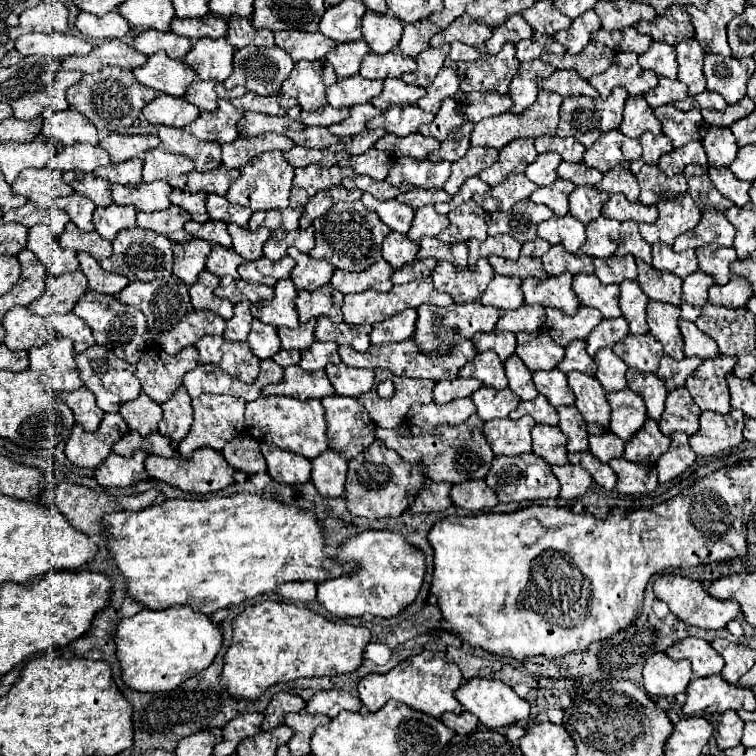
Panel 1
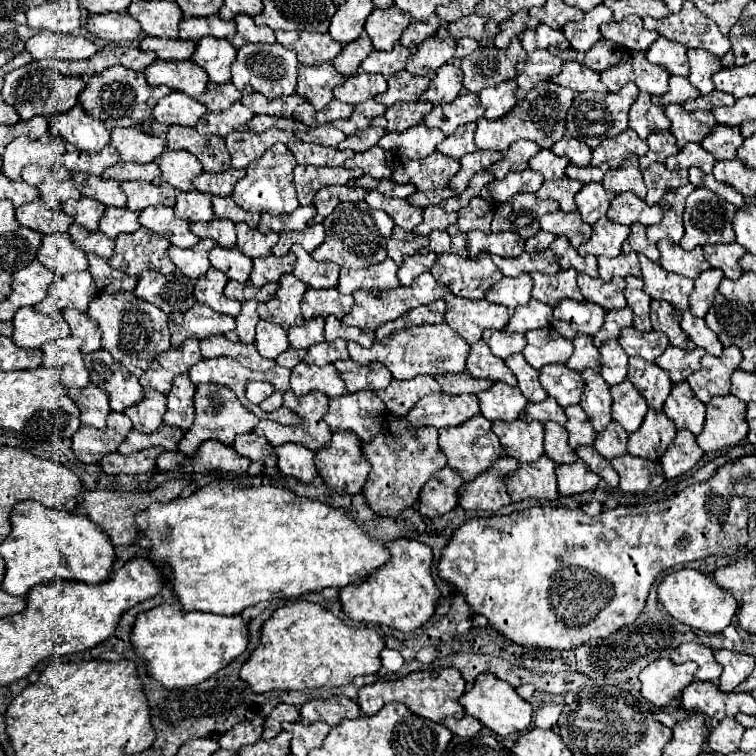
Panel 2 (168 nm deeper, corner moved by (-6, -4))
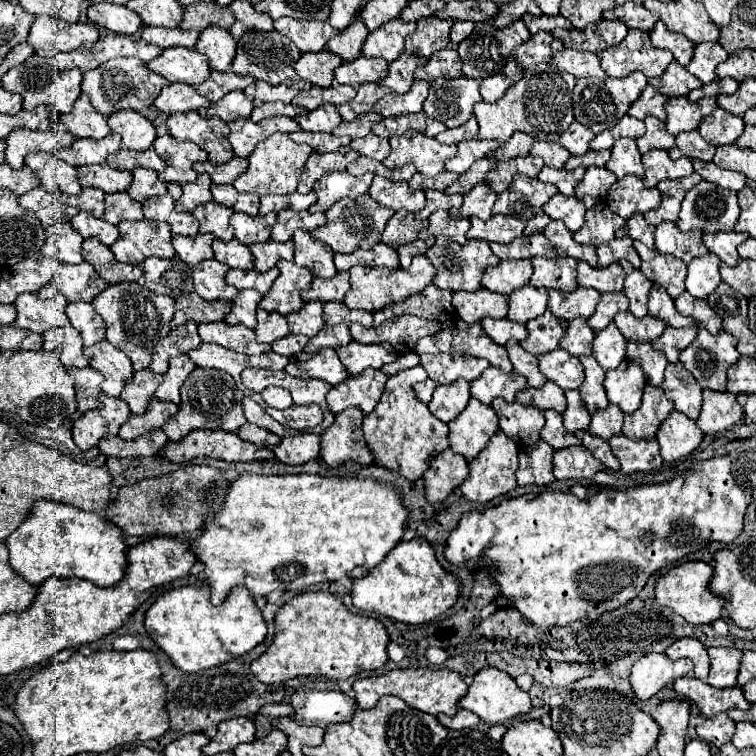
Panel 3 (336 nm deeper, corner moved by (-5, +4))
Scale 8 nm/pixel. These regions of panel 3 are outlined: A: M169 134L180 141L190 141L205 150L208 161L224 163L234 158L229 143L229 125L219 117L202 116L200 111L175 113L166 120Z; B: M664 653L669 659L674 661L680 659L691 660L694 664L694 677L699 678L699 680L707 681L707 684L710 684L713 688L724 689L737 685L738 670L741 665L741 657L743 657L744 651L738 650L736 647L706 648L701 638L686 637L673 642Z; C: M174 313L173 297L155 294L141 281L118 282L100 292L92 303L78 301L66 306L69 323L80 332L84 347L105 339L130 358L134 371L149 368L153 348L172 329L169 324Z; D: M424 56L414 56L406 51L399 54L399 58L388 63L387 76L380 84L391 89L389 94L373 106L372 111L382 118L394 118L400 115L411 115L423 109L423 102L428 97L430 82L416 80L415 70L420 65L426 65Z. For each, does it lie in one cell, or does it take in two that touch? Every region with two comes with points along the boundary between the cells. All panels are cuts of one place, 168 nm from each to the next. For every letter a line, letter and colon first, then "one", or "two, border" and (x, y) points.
A: one
B: two, border (708, 648), (709, 670), (706, 680)
C: two, border (92, 303), (94, 311), (104, 321), (105, 338)
D: two, border (415, 78), (405, 93), (391, 91)

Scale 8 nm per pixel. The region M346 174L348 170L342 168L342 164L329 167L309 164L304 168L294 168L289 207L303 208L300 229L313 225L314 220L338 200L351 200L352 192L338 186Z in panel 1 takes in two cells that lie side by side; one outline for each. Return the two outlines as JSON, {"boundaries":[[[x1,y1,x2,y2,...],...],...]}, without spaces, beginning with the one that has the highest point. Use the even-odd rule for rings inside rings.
{"boundaries":[[[309,164,294,168,289,207,303,208,320,190,340,185,346,174,348,170,342,168,342,164,329,167]],[[338,185,320,190,304,205,302,217,299,220,299,228,306,229,308,226,313,225,314,220,327,212,338,200,349,201,352,196,351,191,346,192,343,186]]]}

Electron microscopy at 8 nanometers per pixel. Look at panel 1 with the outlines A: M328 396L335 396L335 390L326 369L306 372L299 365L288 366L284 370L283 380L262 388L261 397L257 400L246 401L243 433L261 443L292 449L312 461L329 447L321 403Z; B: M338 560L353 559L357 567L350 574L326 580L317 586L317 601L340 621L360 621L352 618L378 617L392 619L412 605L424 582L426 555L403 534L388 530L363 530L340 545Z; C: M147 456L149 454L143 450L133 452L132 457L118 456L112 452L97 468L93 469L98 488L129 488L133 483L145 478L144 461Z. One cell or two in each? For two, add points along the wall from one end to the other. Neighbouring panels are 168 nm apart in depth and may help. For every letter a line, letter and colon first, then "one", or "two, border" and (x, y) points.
A: two, border (261, 397), (282, 394), (300, 399), (315, 397), (320, 400)
B: one
C: one

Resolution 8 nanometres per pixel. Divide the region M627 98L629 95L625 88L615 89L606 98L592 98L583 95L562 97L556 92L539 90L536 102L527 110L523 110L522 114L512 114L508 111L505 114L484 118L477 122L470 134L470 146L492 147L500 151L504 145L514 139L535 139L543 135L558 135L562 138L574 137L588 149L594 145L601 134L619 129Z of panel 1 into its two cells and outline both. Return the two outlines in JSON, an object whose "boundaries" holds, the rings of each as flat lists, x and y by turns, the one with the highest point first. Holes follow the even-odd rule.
{"boundaries":[[[625,88,615,89,606,98,592,98,591,96,583,95,563,97,556,135,562,138,574,137,585,148,590,148,600,138,601,134,619,129,627,98,629,98,629,95]],[[539,90,539,95,536,97,536,102,523,110,522,114,512,114,505,112,491,118,484,118,477,122,470,134,471,147,492,147,500,151,504,145,512,142,514,139,531,138,535,139,538,136,554,136,556,135,556,127,559,122,560,107,563,102,563,97,556,92,547,90]]]}

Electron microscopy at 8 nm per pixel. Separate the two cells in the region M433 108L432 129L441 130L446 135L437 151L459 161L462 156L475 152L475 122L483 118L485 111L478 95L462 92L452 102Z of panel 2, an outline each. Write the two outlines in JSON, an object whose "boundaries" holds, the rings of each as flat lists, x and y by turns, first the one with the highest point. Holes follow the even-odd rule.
{"boundaries":[[[467,92,460,93,452,102,433,108,432,129,441,130,446,137,451,136,456,128,483,118,485,111,478,95]],[[474,122,456,128,451,136,447,136,439,144,437,151,446,156,450,156,453,160,460,161,462,156,471,154,477,149,474,140,476,128,477,125]]]}

